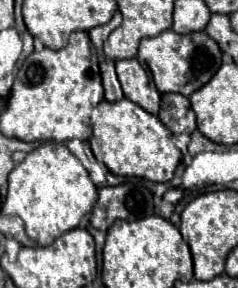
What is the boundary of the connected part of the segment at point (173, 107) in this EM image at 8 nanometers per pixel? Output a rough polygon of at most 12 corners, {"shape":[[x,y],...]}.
{"shape":[[164,94],[158,116],[174,134],[192,134],[196,116],[182,94]]}

